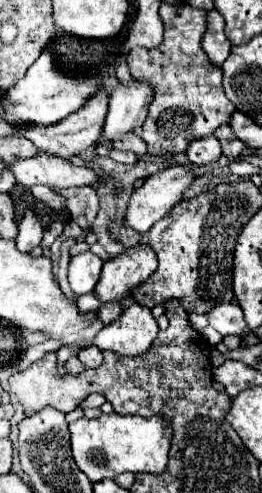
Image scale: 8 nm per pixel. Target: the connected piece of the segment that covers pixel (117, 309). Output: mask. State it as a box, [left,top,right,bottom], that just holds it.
[99,301,123,325]

